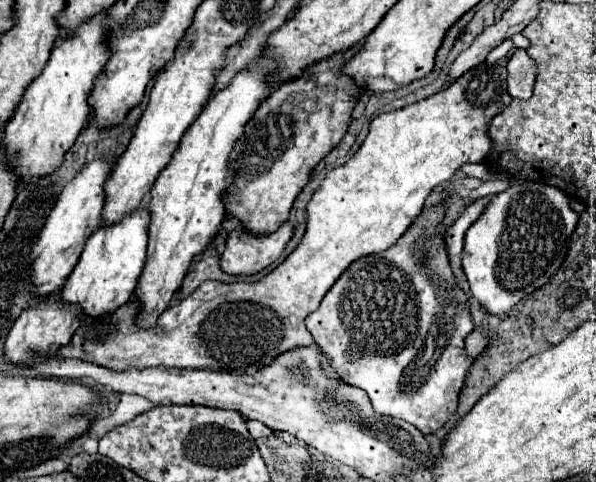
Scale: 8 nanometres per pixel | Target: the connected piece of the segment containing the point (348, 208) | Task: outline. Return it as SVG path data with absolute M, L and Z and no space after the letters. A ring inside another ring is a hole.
M485 65L469 69L447 89L421 99L403 109L381 113L371 121L371 129L359 151L345 163L327 171L323 183L313 193L307 205L307 231L295 251L277 269L267 273L261 281L203 281L189 297L177 303L177 307L165 309L155 327L143 329L137 325L141 313L141 301L133 297L117 311L101 315L97 319L87 317L81 325L81 353L89 363L121 369L145 369L145 367L187 367L187 369L227 369L245 371L253 365L265 367L281 353L315 345L311 333L305 327L305 317L315 311L325 293L335 285L341 273L357 259L383 253L409 229L409 225L421 215L423 203L435 185L449 181L457 169L465 163L481 163L493 149L493 141L487 135L491 119L501 113L511 101L507 93L507 69L503 65Z

